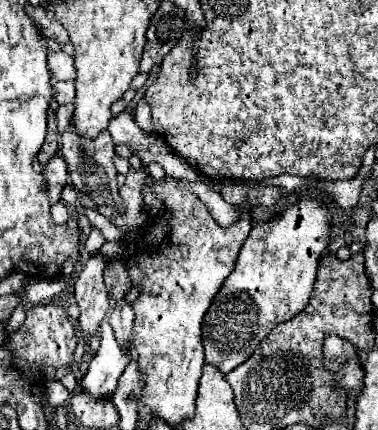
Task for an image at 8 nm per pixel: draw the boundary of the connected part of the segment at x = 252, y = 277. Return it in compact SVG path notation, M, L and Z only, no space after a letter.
M302 198L296 206L270 222L256 224L246 238L232 274L214 296L202 322L202 346L206 364L228 374L248 360L256 346L280 322L290 320L308 306L316 280L316 268L328 246L330 214L320 202Z

